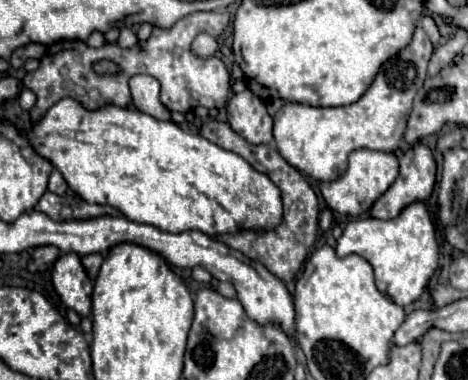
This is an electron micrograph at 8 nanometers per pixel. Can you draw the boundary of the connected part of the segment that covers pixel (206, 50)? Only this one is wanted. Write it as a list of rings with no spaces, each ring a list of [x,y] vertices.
[[[198,34],[196,36],[196,40],[194,40],[194,44],[192,44],[192,52],[196,54],[196,56],[200,56],[200,58],[212,58],[212,56],[216,56],[216,52],[218,52],[218,42],[216,42],[216,38],[212,38],[210,34]]]

